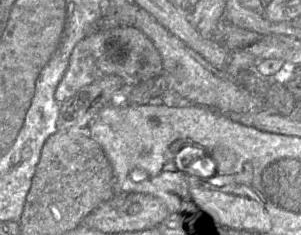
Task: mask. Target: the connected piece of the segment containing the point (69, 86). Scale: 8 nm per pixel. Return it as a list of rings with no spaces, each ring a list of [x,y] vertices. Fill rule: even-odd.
[[[135,25],[92,33],[74,47],[68,68],[55,90],[55,99],[62,104],[84,86],[107,75],[121,76],[126,83],[155,79],[163,75],[161,55],[153,42]]]

